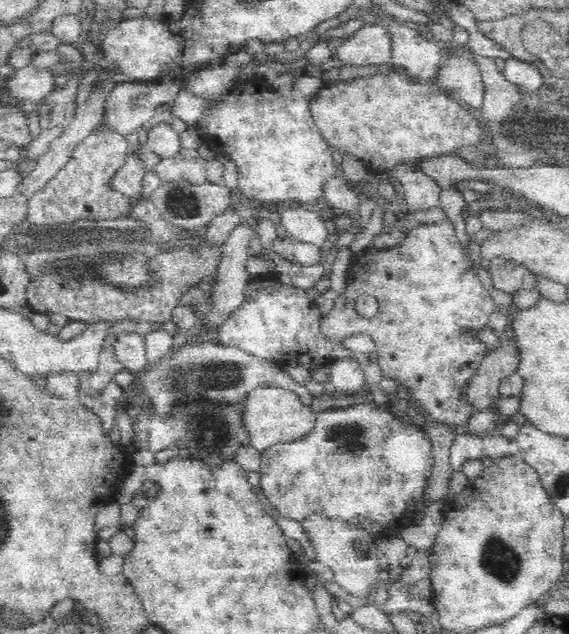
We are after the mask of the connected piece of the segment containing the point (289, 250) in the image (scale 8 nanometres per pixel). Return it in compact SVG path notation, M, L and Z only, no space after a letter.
M289 234L286 237L277 237L271 247L281 257L297 265L313 265L323 262L323 247L313 243L295 240Z

